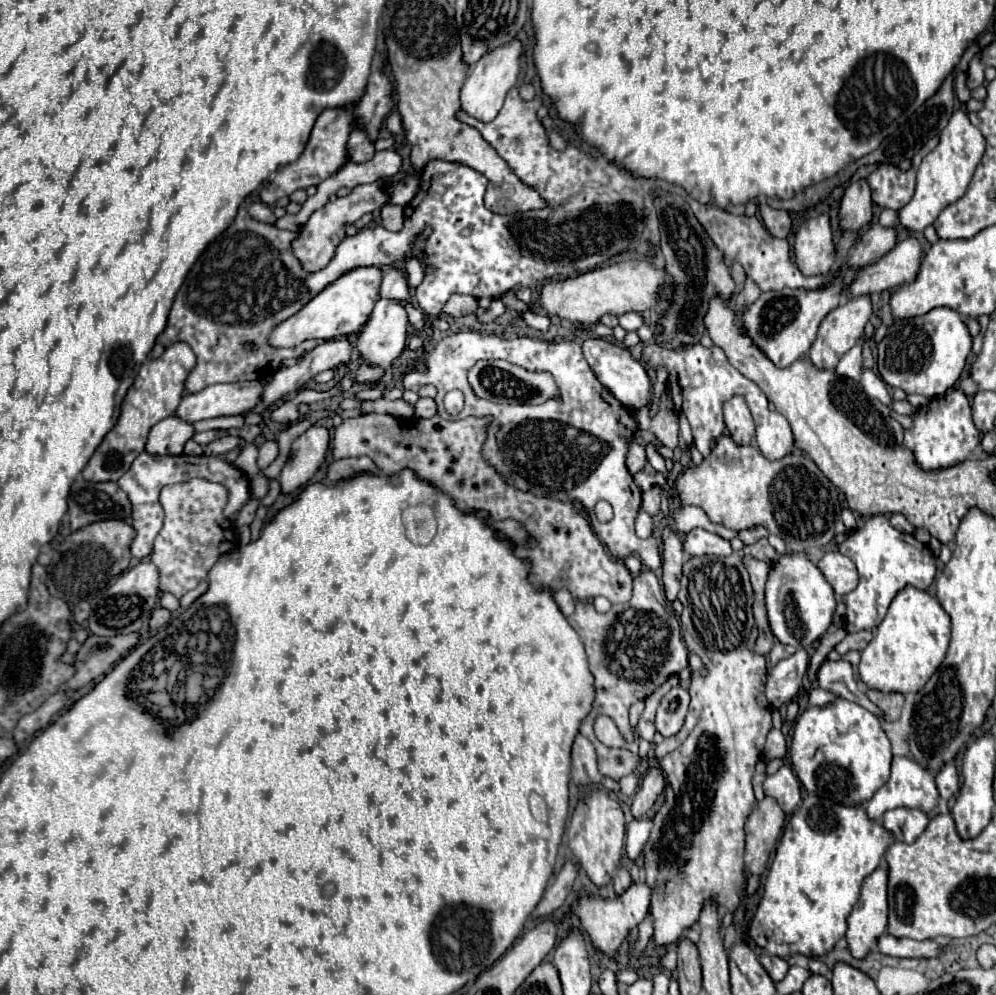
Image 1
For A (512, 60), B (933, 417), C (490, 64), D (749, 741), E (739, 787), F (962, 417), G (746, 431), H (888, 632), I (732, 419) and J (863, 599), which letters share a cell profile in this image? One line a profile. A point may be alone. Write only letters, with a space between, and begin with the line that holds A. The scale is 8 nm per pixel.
A C
B F
D E
G I
H
J

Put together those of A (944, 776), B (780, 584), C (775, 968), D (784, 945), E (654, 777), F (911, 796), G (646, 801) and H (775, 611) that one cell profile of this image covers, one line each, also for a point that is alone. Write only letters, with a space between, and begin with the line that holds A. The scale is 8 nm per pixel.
A
B H
C
D
E G
F

